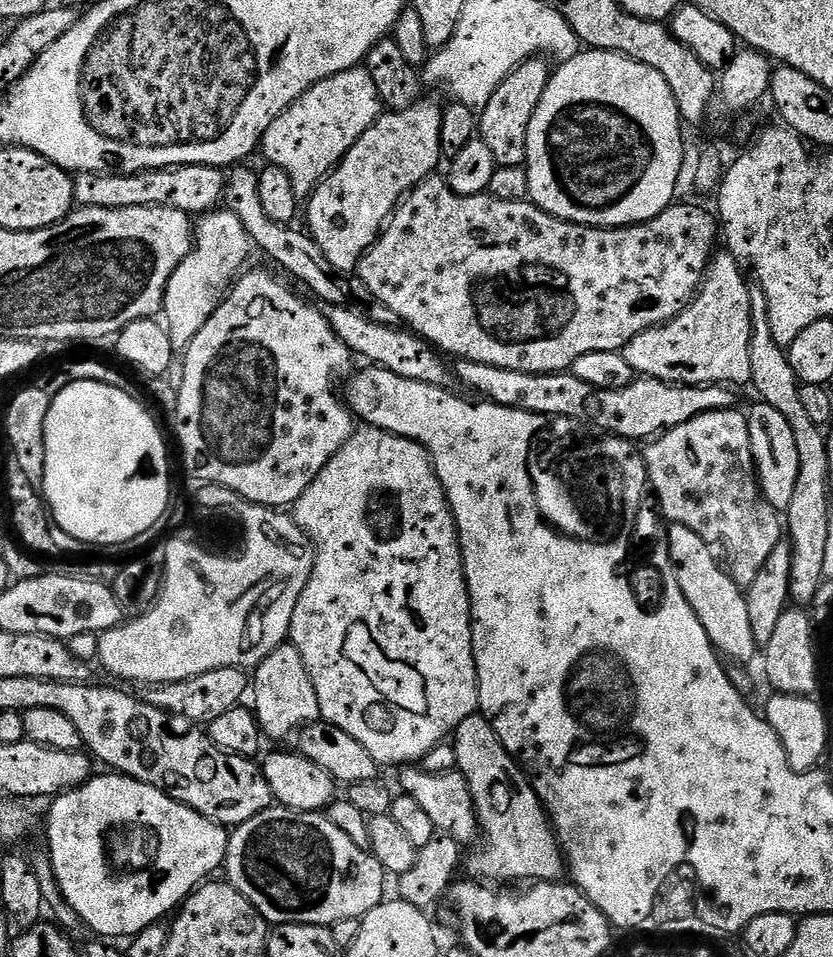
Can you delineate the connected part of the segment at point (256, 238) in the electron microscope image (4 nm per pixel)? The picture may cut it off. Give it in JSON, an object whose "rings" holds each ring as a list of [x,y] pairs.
{"rings":[[[236,166],[231,169],[232,176],[230,172],[224,185],[223,203],[226,205],[227,211],[234,213],[238,222],[242,222],[242,226],[246,226],[246,234],[250,234],[253,245],[259,251],[261,248],[277,264],[277,266],[275,265],[277,269],[285,268],[289,272],[287,275],[293,281],[301,280],[313,292],[311,295],[321,305],[334,308],[355,308],[370,322],[378,322],[391,328],[397,327],[401,323],[398,314],[394,314],[394,310],[390,310],[390,306],[378,302],[378,298],[374,298],[374,294],[370,294],[370,286],[366,286],[366,282],[362,282],[360,275],[356,272],[334,270],[334,266],[330,266],[330,261],[326,259],[326,254],[322,254],[322,250],[313,242],[307,231],[299,232],[296,226],[275,224],[271,220],[266,214],[265,207],[262,206],[262,198],[258,198],[257,173],[244,167],[248,166]]]}

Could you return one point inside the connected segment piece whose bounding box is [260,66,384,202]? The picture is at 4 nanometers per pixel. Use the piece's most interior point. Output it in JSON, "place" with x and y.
{"place":[308,140]}

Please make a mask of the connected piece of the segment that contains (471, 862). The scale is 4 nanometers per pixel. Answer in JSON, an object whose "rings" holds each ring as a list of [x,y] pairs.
{"rings":[[[477,714],[457,724],[454,747],[456,768],[466,778],[480,823],[479,835],[482,840],[484,836],[484,845],[469,860],[467,857],[467,875],[480,882],[548,882],[563,877],[560,875],[565,875],[566,861],[544,804],[488,719]]]}

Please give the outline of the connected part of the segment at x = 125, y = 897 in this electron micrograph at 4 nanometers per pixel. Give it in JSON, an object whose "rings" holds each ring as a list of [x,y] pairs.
{"rings":[[[100,774],[93,775],[91,780],[87,780],[81,788],[75,788],[69,792],[62,792],[59,796],[55,797],[51,801],[52,809],[48,812],[48,856],[52,859],[52,876],[56,879],[56,884],[60,887],[60,892],[64,895],[64,900],[77,912],[78,915],[84,919],[84,924],[88,928],[93,928],[95,935],[100,938],[112,938],[108,936],[128,936],[128,938],[134,938],[142,930],[146,930],[151,924],[161,923],[165,918],[164,915],[169,912],[169,914],[175,913],[179,909],[180,905],[200,887],[201,884],[205,883],[209,879],[208,876],[211,872],[221,871],[224,859],[228,853],[228,837],[230,835],[229,829],[223,824],[215,824],[210,818],[206,818],[202,814],[198,814],[194,809],[187,808],[184,804],[178,803],[174,798],[167,796],[162,790],[158,790],[154,786],[150,786],[146,782],[141,780],[133,780],[131,776],[126,776],[123,774],[107,774],[108,776],[100,776]]]}

